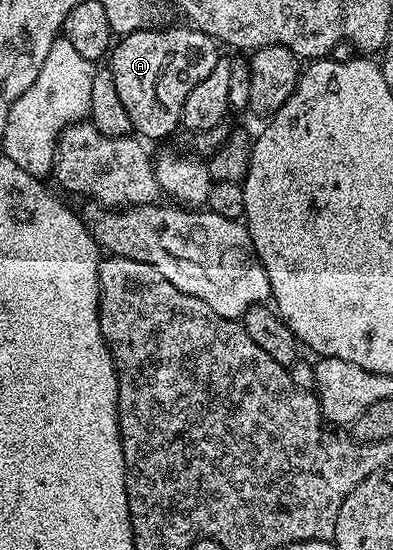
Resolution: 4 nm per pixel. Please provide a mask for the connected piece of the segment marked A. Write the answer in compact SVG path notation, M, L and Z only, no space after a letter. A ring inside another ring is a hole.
M194 28L159 29L134 30L131 34L123 34L109 54L109 69L117 96L121 96L125 112L129 112L132 131L144 139L167 138L175 129L180 129L185 96L189 96L193 87L209 76L213 64L217 64L221 56L215 39L205 32Z

